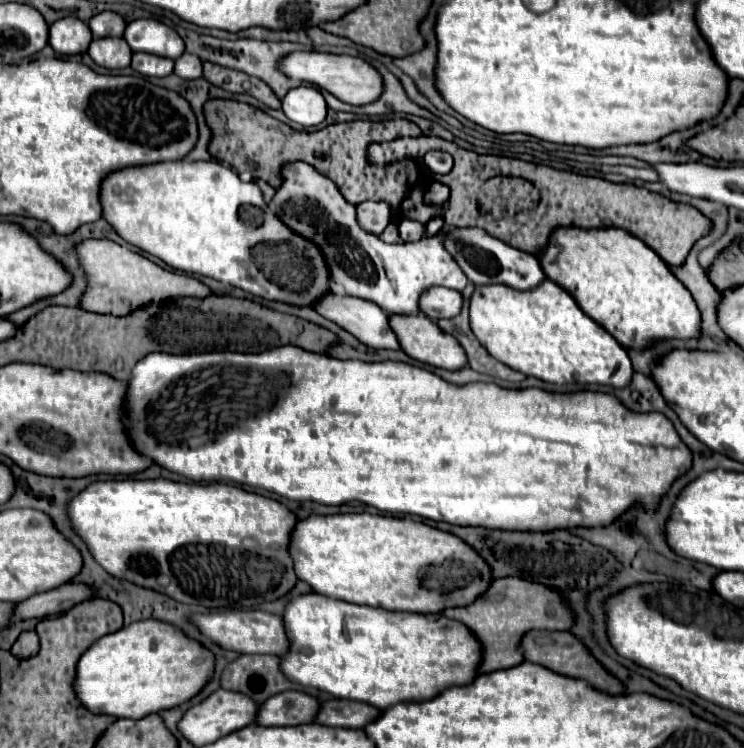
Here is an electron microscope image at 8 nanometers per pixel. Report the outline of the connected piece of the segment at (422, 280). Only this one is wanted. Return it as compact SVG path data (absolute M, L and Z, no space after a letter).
M297 162L283 174L285 184L277 190L269 206L289 228L321 246L331 268L335 294L375 302L383 312L387 312L387 316L417 316L423 314L419 300L429 288L445 286L463 292L469 284L465 272L461 272L455 258L445 250L443 242L449 234L447 224L431 238L407 244L385 244L377 236L359 228L355 220L355 206L345 204L337 188L333 188L333 184L329 184L329 180L325 180L325 176L321 176L315 168L305 162Z

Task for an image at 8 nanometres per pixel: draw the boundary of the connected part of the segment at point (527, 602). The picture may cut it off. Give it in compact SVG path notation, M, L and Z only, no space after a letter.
M499 578L489 586L489 590L485 590L485 594L479 594L473 604L463 608L447 608L441 614L463 622L481 642L479 674L521 664L523 654L519 650L519 640L527 630L569 630L573 624L571 614L557 592L541 584L515 578Z

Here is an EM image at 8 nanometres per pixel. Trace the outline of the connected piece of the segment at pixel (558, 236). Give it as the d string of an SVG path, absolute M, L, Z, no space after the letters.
M563 228L553 232L547 248L547 278L565 288L581 310L627 350L643 352L653 342L669 338L701 338L701 312L689 290L651 248L629 232L615 228L593 232Z

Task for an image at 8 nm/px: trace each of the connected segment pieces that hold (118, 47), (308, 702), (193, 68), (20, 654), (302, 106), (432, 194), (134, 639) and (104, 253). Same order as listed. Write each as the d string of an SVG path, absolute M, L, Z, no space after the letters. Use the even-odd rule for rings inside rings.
M95 38L87 52L95 64L109 70L129 66L129 60L133 56L129 44L125 44L123 38Z
M287 690L259 704L255 724L261 726L297 726L307 724L317 714L319 700L297 690Z
M183 54L175 60L175 70L173 70L179 78L185 80L193 80L193 78L201 78L201 60L193 54Z
M23 632L11 646L11 654L19 660L27 660L39 652L39 640L35 632Z
M313 86L291 88L281 100L281 110L285 116L301 126L317 126L327 116L327 104L321 92Z
M431 182L429 190L425 192L425 202L427 204L443 204L445 200L449 200L449 188L441 182Z
M141 620L99 638L97 642L91 644L89 650L85 650L85 654L81 654L75 666L73 690L81 706L93 714L107 714L115 718L143 718L147 714L175 708L191 700L205 686L211 672L213 672L213 654L205 650L201 644L189 640L171 624L159 620Z
M83 240L73 248L79 266L83 268L87 276L87 288L79 298L79 308L87 312L97 312L97 314L117 314L125 316L131 310L139 308L141 304L147 304L149 300L165 300L173 296L197 296L205 298L211 294L207 286L203 286L199 280L185 276L185 274L175 274L171 270L165 270L145 256L131 252L125 246L119 246L113 240ZM117 306L121 306L121 312L115 312Z

